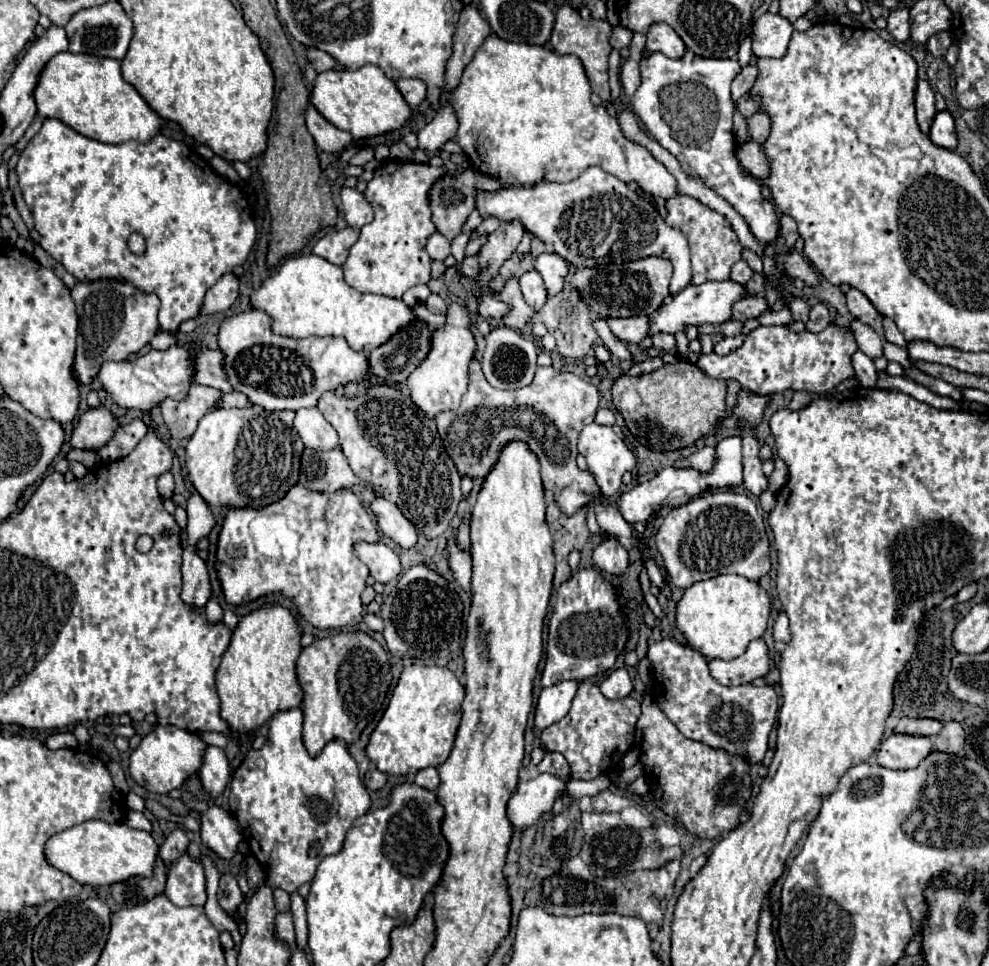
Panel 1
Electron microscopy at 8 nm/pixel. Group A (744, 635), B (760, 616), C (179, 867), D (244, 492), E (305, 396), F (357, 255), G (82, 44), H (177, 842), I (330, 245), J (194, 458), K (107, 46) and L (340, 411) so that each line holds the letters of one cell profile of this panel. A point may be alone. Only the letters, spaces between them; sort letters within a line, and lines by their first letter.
A B
C
D J
E
F
G K
H
I
L

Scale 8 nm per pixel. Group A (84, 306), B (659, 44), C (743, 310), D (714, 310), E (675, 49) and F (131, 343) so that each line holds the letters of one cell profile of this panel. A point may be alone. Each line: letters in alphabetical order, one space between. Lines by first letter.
A F
B E
C
D

